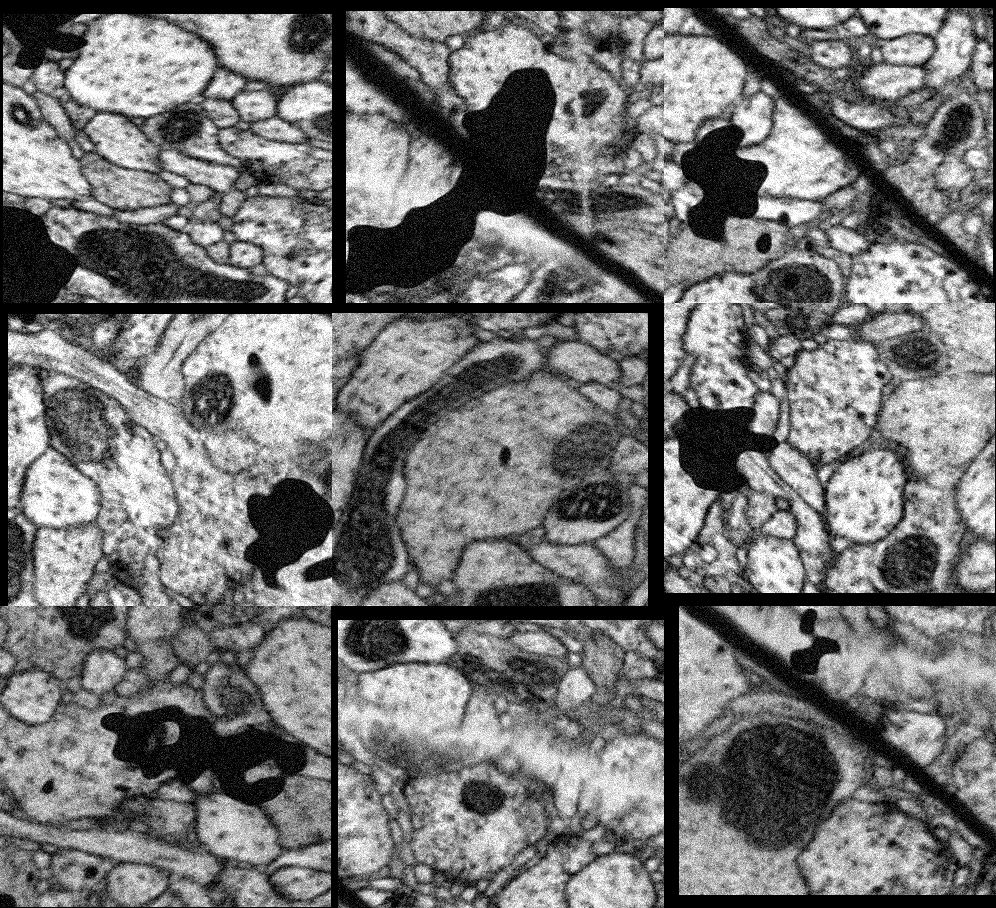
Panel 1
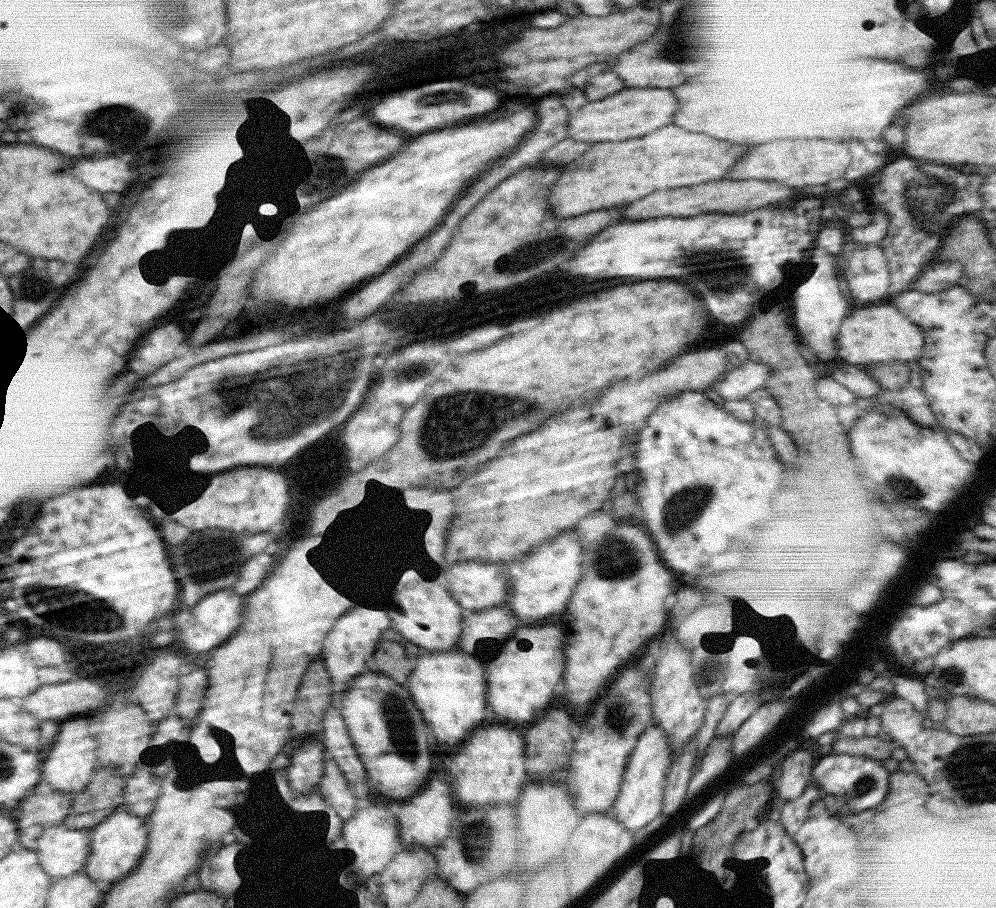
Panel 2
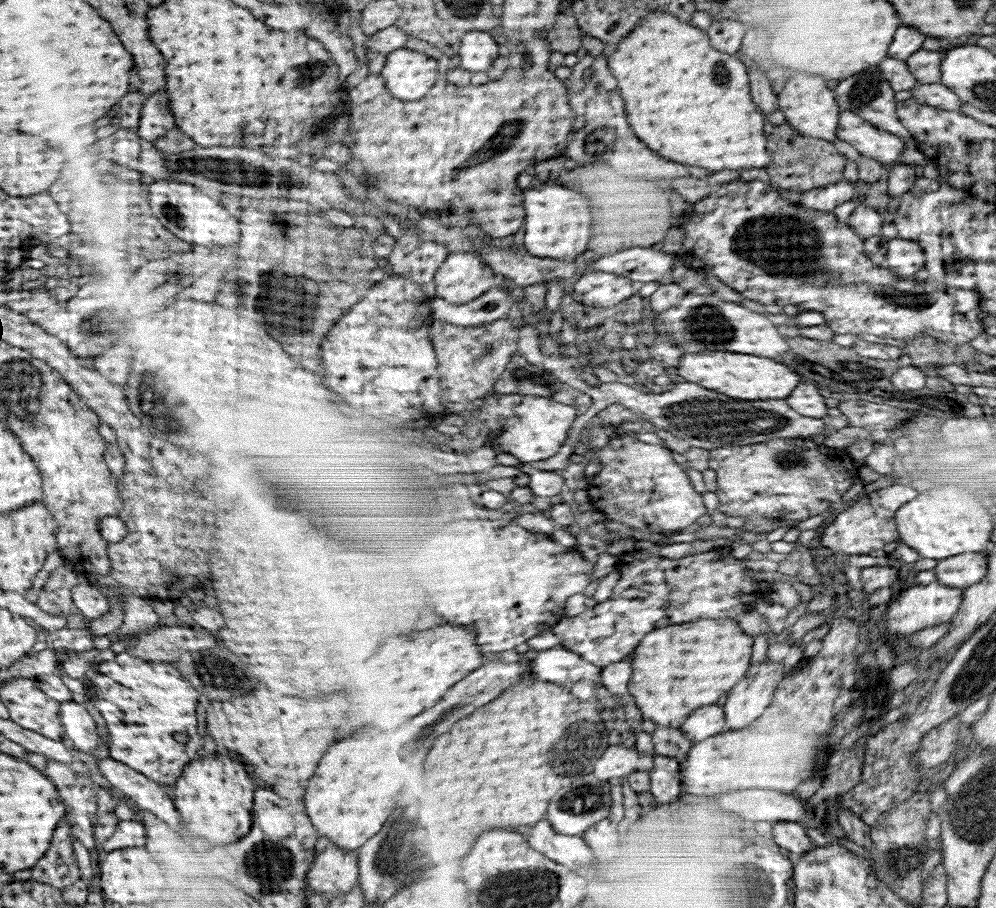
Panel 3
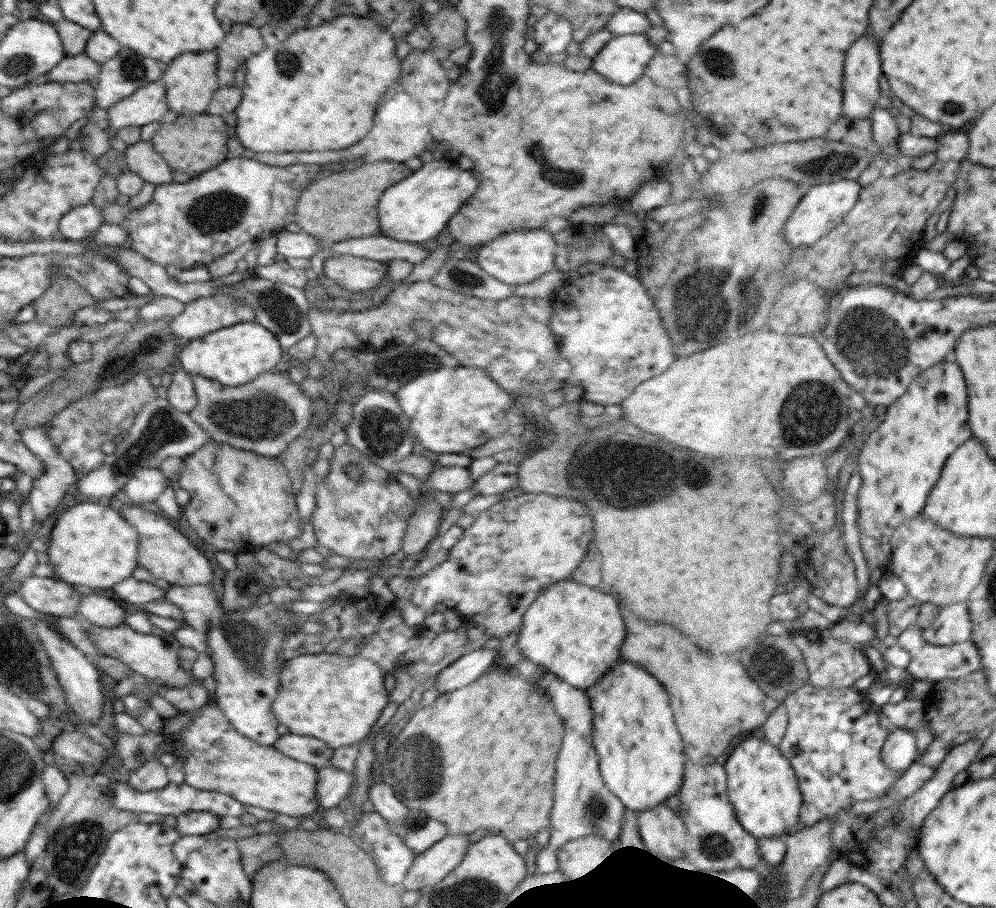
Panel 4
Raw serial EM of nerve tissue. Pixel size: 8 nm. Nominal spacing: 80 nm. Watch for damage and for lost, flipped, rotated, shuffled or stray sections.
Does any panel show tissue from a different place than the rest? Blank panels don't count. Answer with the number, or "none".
2

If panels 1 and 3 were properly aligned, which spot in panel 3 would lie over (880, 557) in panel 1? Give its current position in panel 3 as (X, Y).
(237, 864)

